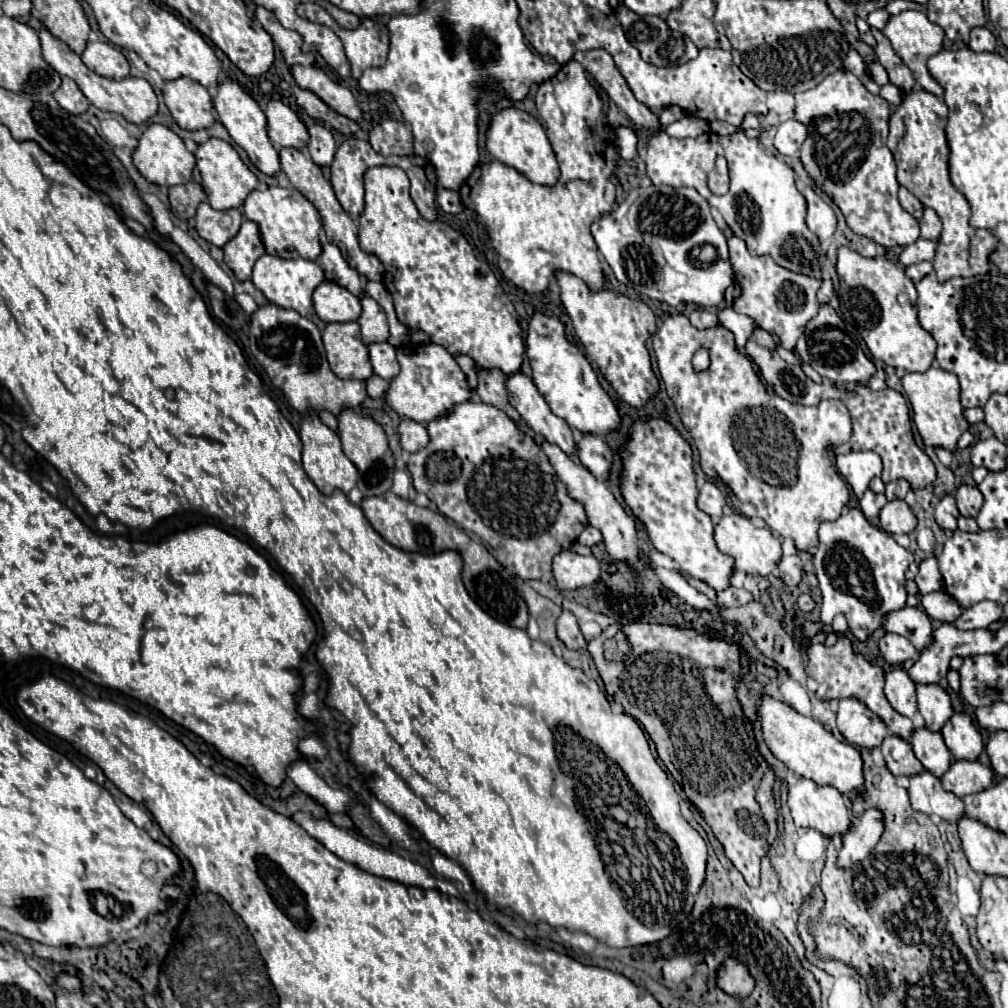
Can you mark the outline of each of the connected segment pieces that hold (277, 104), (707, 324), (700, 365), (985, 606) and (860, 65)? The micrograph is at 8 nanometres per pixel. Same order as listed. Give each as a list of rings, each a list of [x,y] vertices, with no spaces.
[[[270,100],[266,108],[268,118],[268,136],[276,148],[296,148],[306,150],[308,146],[308,128],[300,122],[294,110],[290,110],[280,100]]]
[[[698,308],[690,314],[690,322],[698,328],[698,330],[706,330],[706,328],[714,328],[718,326],[718,318],[714,312],[710,310],[704,310],[704,308]]]
[[[700,348],[700,350],[694,354],[692,366],[694,366],[696,372],[702,372],[702,370],[706,370],[706,368],[710,366],[710,352],[708,352],[708,348]]]
[[[980,602],[978,606],[964,610],[964,614],[960,614],[952,622],[952,626],[956,626],[958,630],[978,630],[986,628],[990,622],[994,622],[994,618],[1000,618],[1000,614],[1002,606],[994,606],[994,602]]]
[[[853,48],[850,49],[845,57],[844,68],[853,72],[859,78],[865,76],[866,65],[864,64],[864,60],[862,60],[862,56]]]

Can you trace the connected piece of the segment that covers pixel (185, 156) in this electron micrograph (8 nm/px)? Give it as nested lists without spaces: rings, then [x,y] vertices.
[[[150,124],[142,136],[138,138],[138,146],[132,154],[134,166],[138,168],[138,172],[152,184],[158,186],[176,186],[176,184],[186,184],[192,180],[192,172],[196,166],[196,158],[192,152],[186,150],[184,142],[178,138],[178,134],[174,134],[170,128],[162,126],[162,124]]]

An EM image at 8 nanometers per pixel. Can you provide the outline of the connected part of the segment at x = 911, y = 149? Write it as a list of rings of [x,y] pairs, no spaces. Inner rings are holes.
[[[912,88],[910,92],[902,92],[902,102],[894,106],[890,114],[890,136],[888,136],[888,148],[894,154],[894,162],[898,166],[898,182],[900,186],[908,188],[924,206],[932,208],[940,220],[944,222],[942,236],[936,248],[934,258],[934,272],[938,282],[946,282],[956,276],[970,276],[970,270],[974,276],[986,274],[990,270],[990,252],[996,250],[998,240],[988,230],[974,230],[968,224],[970,218],[970,204],[968,200],[952,186],[950,174],[948,174],[948,144],[946,144],[946,122],[948,122],[948,108],[944,102],[940,102],[934,94]],[[970,244],[970,266],[966,262],[966,246]]]

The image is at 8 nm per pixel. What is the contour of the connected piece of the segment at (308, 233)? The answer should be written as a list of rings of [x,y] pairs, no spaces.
[[[270,186],[264,190],[252,190],[242,204],[242,216],[258,224],[262,244],[266,248],[266,254],[270,256],[278,256],[278,258],[298,256],[306,260],[316,260],[322,252],[320,216],[316,208],[294,188]]]

